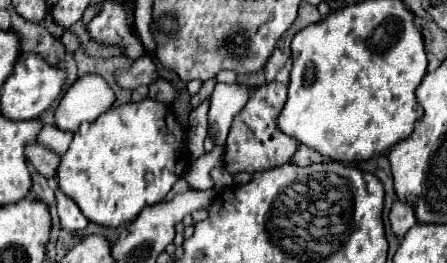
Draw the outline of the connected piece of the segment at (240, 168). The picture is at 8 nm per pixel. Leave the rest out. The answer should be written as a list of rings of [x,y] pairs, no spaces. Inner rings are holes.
[[[265,83],[261,87],[255,87],[251,93],[251,99],[247,105],[237,113],[231,133],[225,143],[225,157],[223,165],[225,169],[235,175],[235,173],[255,173],[261,169],[277,167],[287,161],[291,161],[295,149],[297,149],[297,139],[281,133],[277,129],[277,117],[287,101],[287,87],[279,83]]]

